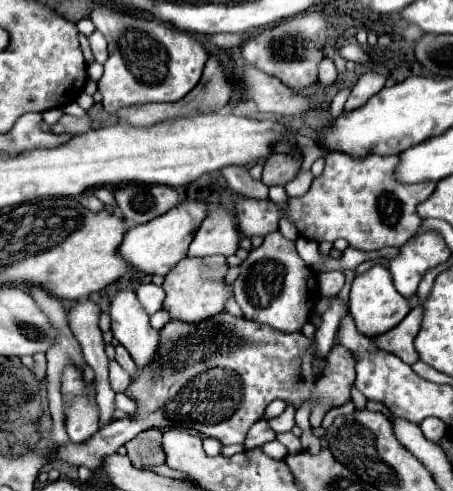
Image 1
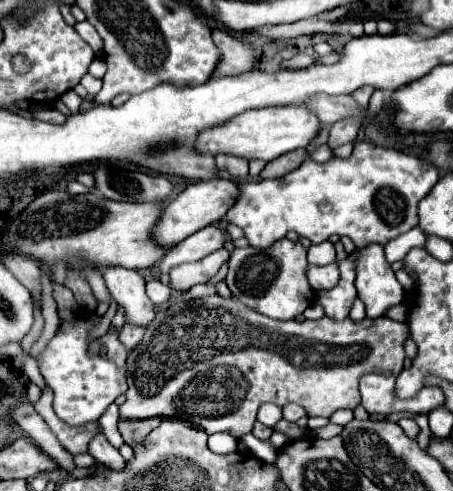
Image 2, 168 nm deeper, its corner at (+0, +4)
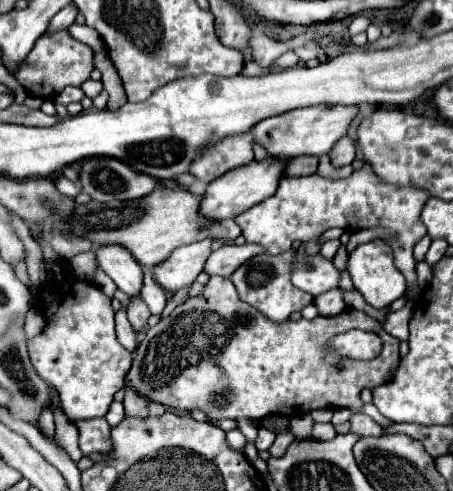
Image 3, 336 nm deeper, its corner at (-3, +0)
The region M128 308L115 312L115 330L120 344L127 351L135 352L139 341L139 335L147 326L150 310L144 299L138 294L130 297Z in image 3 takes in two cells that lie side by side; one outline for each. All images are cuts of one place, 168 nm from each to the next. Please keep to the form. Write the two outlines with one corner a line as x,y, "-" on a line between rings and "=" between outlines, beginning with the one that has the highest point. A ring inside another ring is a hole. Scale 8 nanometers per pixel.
138,294
135,297
130,297
127,308
127,319
132,324
134,332
140,335
143,329
147,326
150,310
148,309
144,299
=
120,308
115,312
115,330
120,344
127,349
127,351
135,352
139,341
139,335
134,332
132,324
128,322
127,310

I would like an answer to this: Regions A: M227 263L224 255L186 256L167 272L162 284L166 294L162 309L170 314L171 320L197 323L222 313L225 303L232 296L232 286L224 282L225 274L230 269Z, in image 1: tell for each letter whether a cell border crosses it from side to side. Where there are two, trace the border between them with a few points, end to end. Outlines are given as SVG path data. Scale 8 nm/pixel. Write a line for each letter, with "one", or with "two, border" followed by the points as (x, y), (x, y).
A: one

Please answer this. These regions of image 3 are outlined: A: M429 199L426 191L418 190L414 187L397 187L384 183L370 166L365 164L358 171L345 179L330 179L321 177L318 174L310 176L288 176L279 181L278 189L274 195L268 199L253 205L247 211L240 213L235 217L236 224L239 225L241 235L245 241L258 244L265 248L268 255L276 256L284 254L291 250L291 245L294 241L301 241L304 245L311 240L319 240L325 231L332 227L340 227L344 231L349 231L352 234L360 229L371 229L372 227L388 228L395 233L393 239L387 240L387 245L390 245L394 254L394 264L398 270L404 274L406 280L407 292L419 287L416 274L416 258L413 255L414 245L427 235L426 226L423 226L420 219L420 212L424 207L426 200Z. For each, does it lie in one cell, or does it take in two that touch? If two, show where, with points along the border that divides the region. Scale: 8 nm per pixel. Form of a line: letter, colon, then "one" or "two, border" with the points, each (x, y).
A: one

